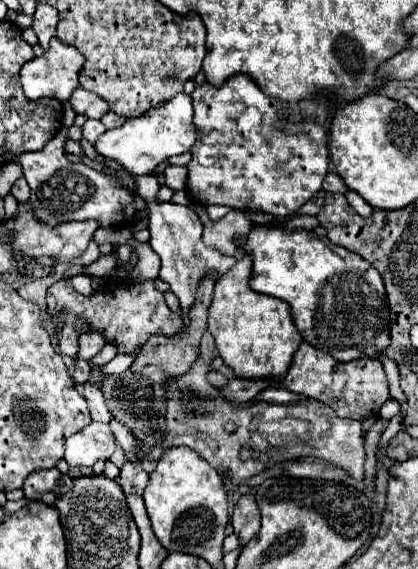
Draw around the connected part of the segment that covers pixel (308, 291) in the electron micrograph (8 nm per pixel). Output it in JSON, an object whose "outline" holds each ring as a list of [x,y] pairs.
{"outline":[[[255,226],[243,242],[243,250],[253,254],[251,288],[281,298],[291,306],[291,316],[305,342],[331,354],[339,362],[355,358],[377,358],[389,346],[389,304],[381,274],[361,256],[333,244],[325,244],[309,230],[285,232],[281,228]]]}

